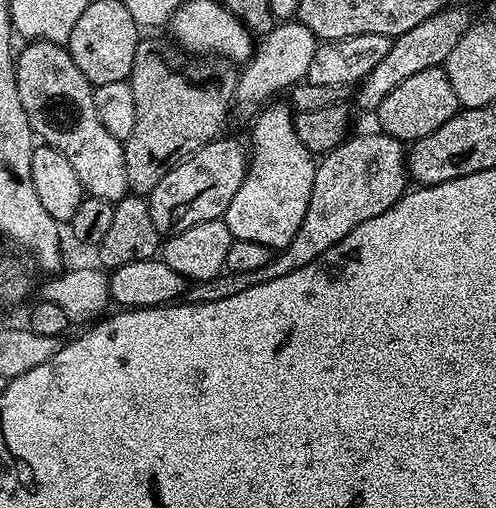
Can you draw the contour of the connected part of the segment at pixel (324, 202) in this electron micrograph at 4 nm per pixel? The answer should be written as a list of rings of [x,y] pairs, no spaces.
[[[382,131],[363,133],[360,137],[348,136],[335,149],[322,154],[315,166],[313,179],[313,195],[309,195],[309,207],[305,211],[305,219],[301,219],[301,227],[297,235],[293,235],[293,243],[278,250],[271,261],[257,271],[226,271],[211,280],[194,282],[184,292],[184,302],[216,302],[218,299],[229,299],[229,295],[237,295],[241,291],[249,291],[249,287],[257,287],[261,283],[269,283],[269,279],[277,279],[281,275],[289,275],[289,271],[297,271],[309,263],[313,263],[329,247],[333,247],[349,231],[361,227],[373,215],[381,215],[381,211],[389,211],[393,203],[402,199],[409,189],[409,174],[404,142]]]

